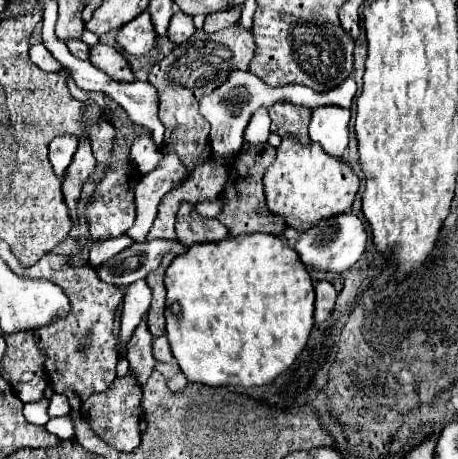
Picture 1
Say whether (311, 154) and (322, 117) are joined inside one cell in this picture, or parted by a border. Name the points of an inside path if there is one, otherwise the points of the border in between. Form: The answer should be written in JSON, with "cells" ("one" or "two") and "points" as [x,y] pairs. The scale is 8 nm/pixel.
{"cells":"two","points":[[312,141],[320,144],[321,148],[324,148],[324,151],[329,156],[340,159],[346,158]]}

